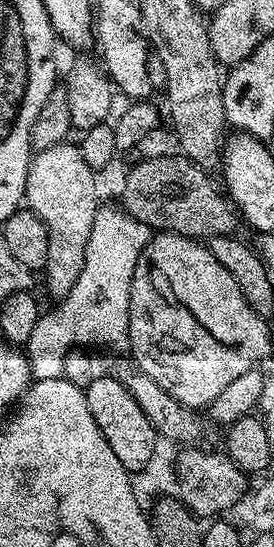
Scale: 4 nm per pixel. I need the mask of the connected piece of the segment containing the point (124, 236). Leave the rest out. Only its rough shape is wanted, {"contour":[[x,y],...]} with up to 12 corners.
{"contour":[[99,207],[72,290],[40,312],[36,381],[82,341],[131,348],[133,271],[153,230]]}

